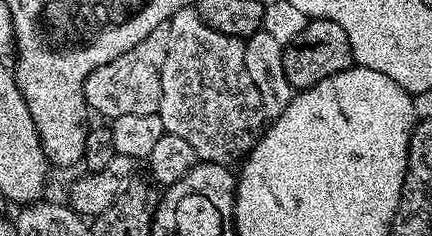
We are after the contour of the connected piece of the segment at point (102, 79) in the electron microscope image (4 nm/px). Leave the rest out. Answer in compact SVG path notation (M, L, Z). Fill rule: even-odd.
M169 23L157 26L149 38L141 38L133 50L97 66L83 83L83 97L92 113L100 112L106 118L121 114L153 114L161 102L161 66L165 66L165 54L169 50Z

